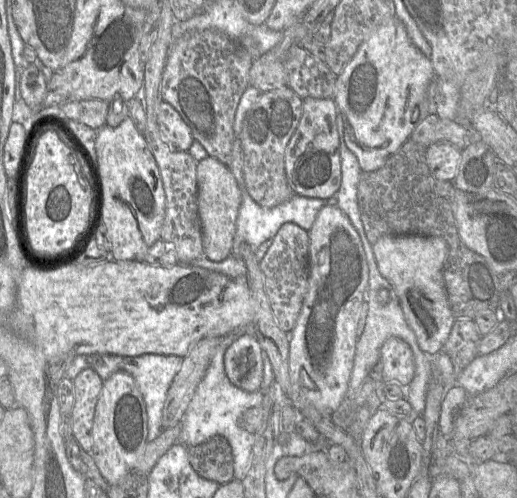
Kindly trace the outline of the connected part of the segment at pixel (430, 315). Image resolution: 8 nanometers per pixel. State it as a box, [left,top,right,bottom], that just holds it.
[372,235,456,357]

